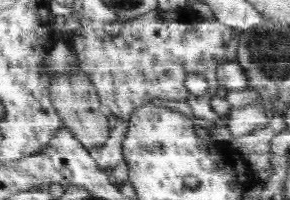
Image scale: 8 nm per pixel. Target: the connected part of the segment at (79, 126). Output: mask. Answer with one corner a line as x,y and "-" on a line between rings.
79,67
68,70
66,74
56,73
49,84
50,100
62,119
64,127
82,143
86,149
101,147
109,139
111,129
107,116
101,111
100,99
92,80

